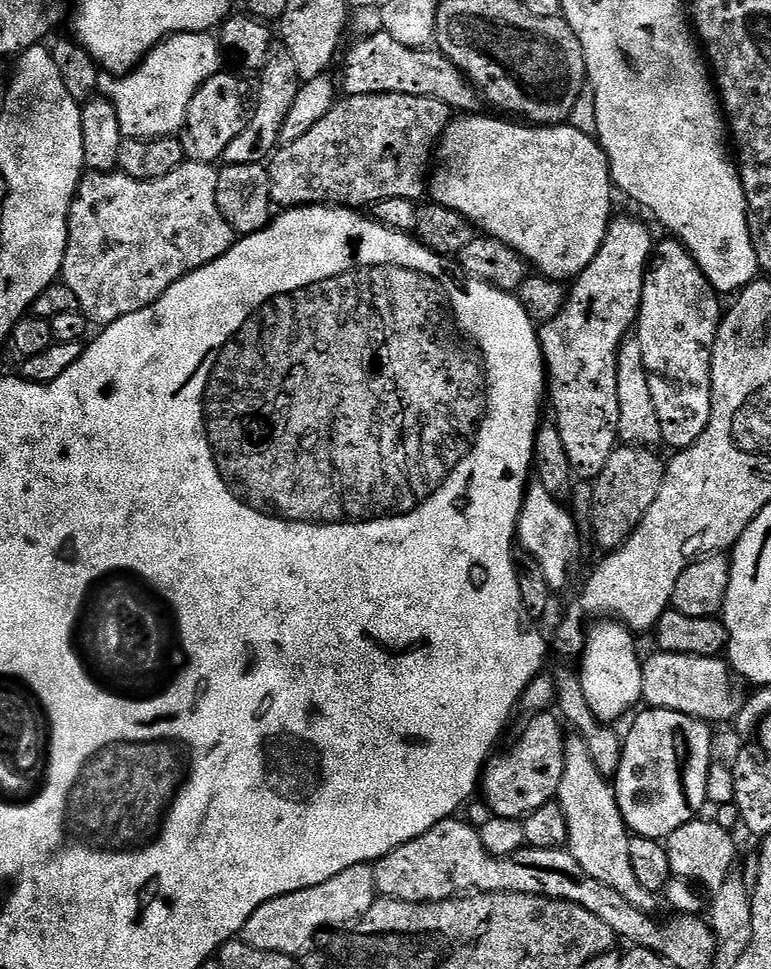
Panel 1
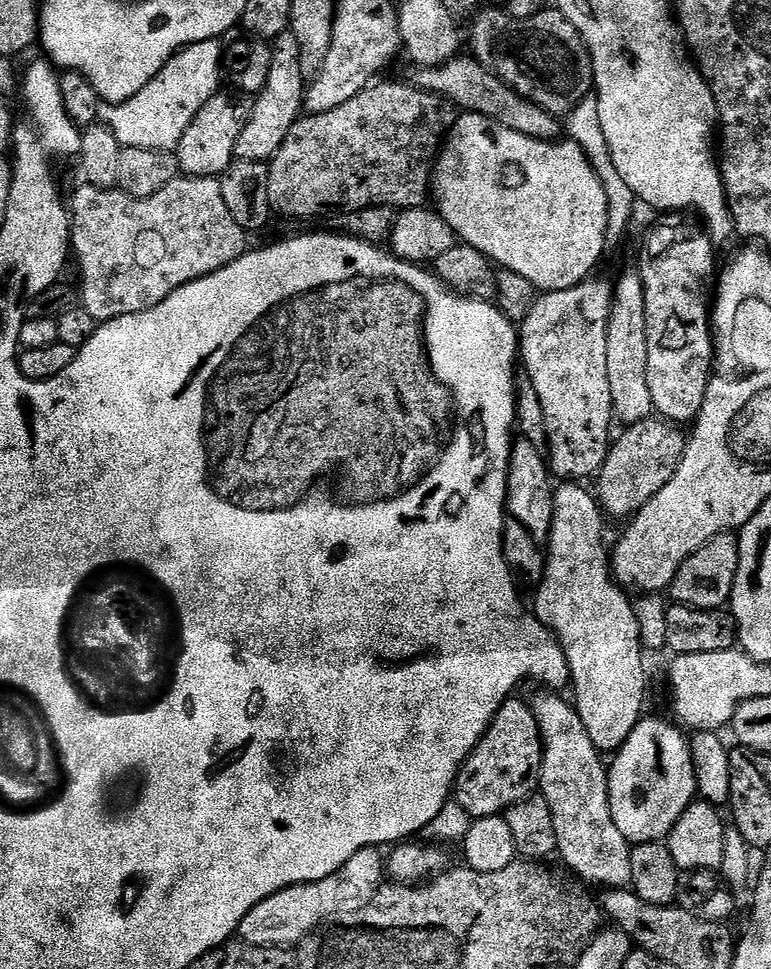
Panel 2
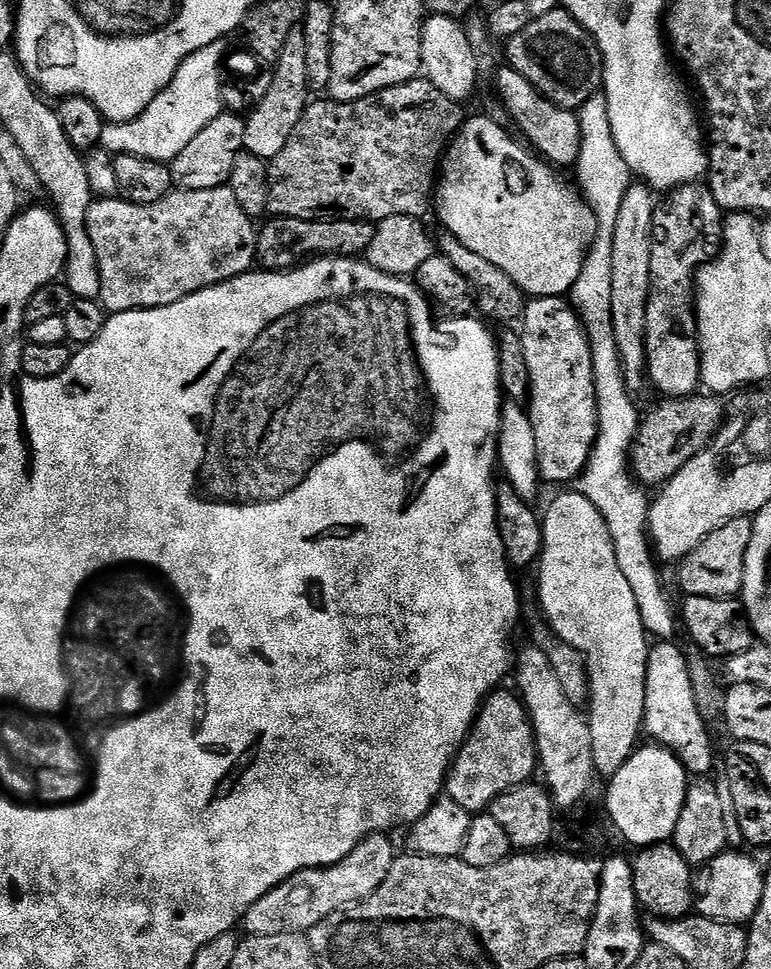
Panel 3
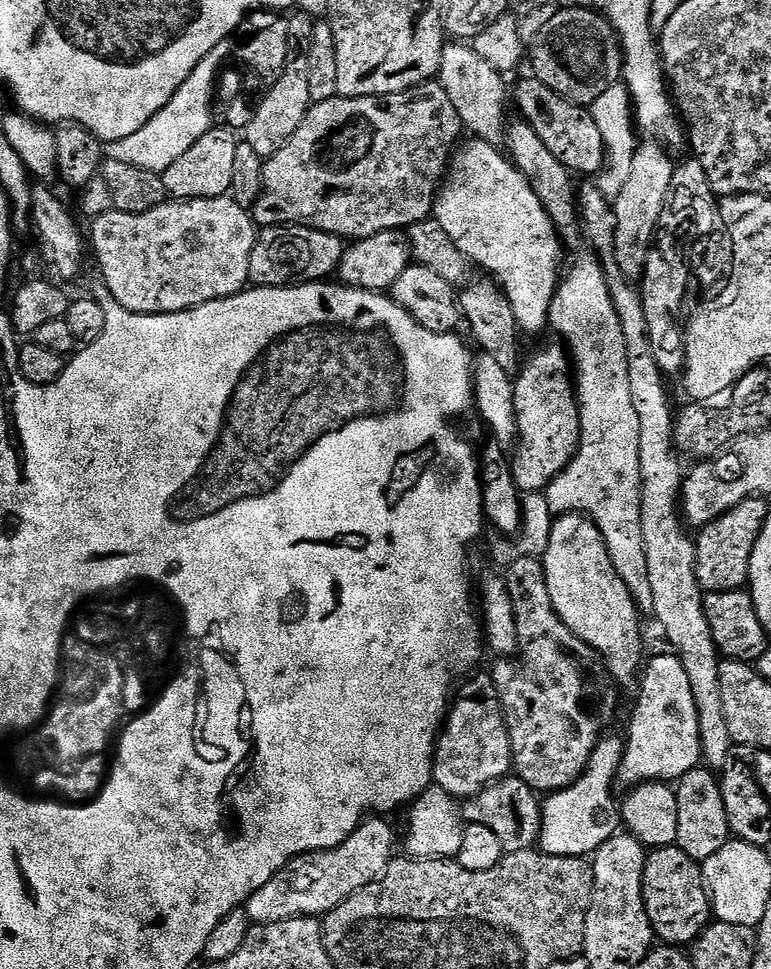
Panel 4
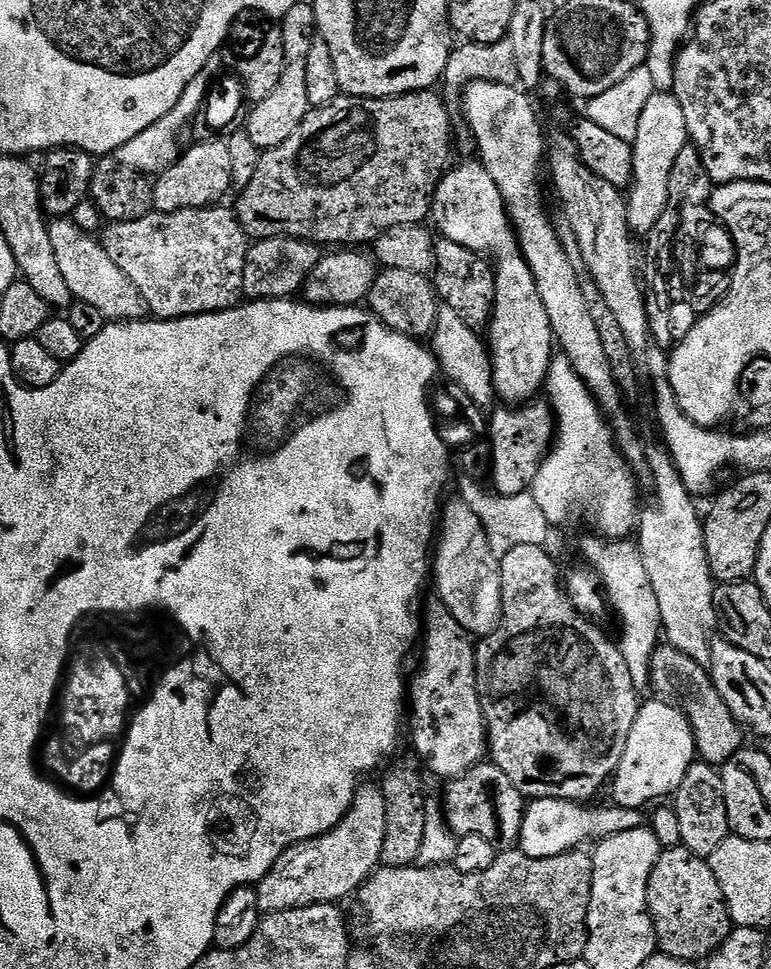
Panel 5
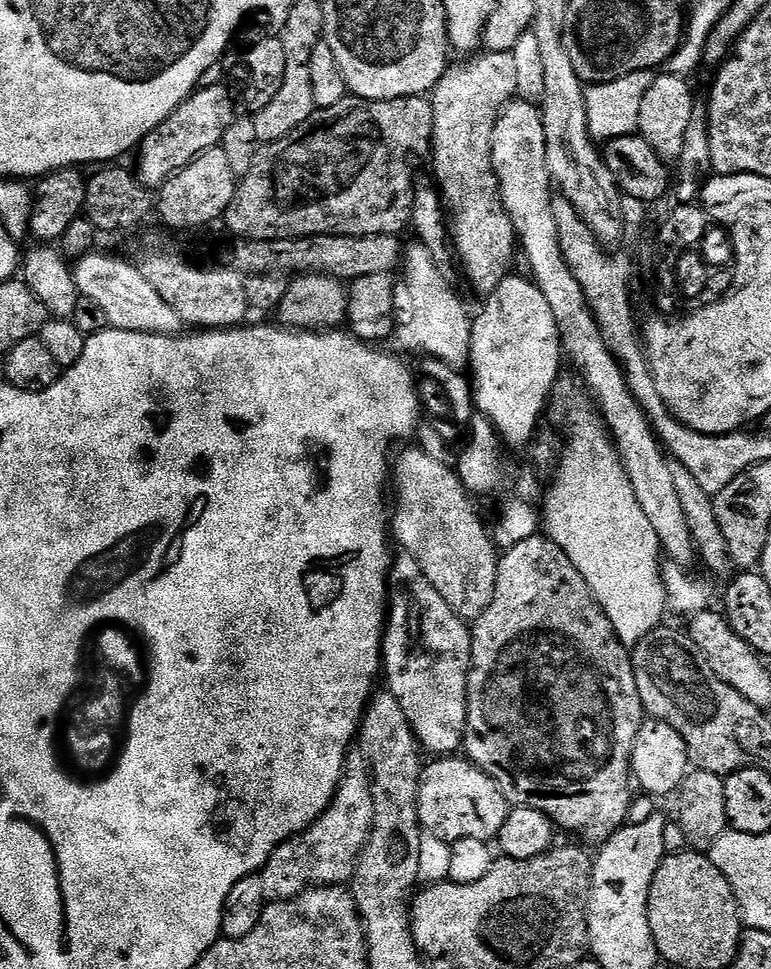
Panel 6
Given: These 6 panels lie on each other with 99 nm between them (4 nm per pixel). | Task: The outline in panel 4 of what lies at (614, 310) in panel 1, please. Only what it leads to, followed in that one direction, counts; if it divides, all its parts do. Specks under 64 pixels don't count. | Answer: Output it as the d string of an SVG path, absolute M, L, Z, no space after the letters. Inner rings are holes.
M563 343L544 344L532 357L523 361L514 380L514 414L517 441L510 458L513 478L522 494L545 491L546 487L565 470L576 453L580 438L579 404L576 401L574 368Z

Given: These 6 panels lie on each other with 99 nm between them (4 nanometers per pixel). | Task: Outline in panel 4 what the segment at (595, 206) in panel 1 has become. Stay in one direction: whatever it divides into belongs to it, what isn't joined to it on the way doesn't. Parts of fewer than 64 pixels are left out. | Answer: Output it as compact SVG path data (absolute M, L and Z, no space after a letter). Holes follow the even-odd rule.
M479 138L469 139L467 142L459 145L458 151L451 157L450 163L446 169L446 175L441 183L440 191L436 198L436 206L434 209L434 219L442 226L442 230L446 230L446 234L450 234L454 246L458 246L458 250L462 250L462 254L467 256L473 265L476 264L480 268L485 268L487 275L499 285L504 297L508 299L510 310L514 312L516 325L520 328L521 333L545 331L549 327L548 311L550 310L551 300L555 296L556 287L562 279L562 269L560 270L560 252L562 253L561 240L557 236L556 228L551 222L551 218L547 216L546 210L539 201L538 195L534 194L531 184L516 168L512 160L501 149L496 149L495 143Z

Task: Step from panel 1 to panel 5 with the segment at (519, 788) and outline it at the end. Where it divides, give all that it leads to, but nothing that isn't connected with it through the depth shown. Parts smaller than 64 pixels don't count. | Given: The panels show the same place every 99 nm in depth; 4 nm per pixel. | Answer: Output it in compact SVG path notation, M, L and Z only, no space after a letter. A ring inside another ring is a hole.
M432 598L428 604L428 609L423 609L422 612L422 647L420 652L420 669L416 673L411 673L410 683L406 688L406 700L410 705L410 720L412 716L412 744L416 747L416 752L420 755L420 760L433 772L436 776L441 776L444 782L455 780L456 777L466 774L475 766L475 764L485 763L486 757L489 755L488 751L488 727L484 721L482 714L482 702L478 694L478 674L476 673L476 645L477 641L466 630L462 630L462 626L458 626L457 619L454 614L450 614L450 610L446 607L439 598Z

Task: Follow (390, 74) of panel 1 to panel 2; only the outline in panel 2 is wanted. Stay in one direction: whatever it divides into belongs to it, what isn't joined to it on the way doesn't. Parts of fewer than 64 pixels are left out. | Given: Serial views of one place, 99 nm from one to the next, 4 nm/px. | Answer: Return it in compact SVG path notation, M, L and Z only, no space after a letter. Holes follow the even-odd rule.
M457 54L436 68L417 67L415 71L410 77L415 87L441 96L443 100L449 100L461 113L482 114L506 126L506 130L518 130L518 134L526 134L526 138L554 140L561 135L562 124L557 117L542 110L542 106L518 94L510 86L506 86L506 82L502 82L502 78L493 74L491 68L482 66L471 55Z

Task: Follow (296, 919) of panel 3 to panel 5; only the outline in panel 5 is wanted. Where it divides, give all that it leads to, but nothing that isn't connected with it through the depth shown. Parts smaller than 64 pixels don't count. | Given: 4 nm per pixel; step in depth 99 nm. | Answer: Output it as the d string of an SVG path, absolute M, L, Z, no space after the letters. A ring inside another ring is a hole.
M361 783L357 787L350 810L341 818L338 826L334 826L326 834L289 846L260 883L255 885L261 913L285 912L291 908L311 904L336 904L346 899L351 892L352 895L359 893L360 887L368 881L368 877L380 864L382 842L386 839L386 798L377 785L375 788L374 785L367 783Z

